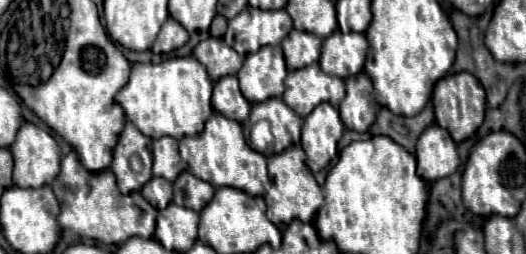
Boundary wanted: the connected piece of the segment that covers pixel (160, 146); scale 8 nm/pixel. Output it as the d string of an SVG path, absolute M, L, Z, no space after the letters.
M164 136L154 140L152 156L154 156L154 176L166 178L168 182L174 182L178 174L186 170L186 162L178 154L176 138Z

